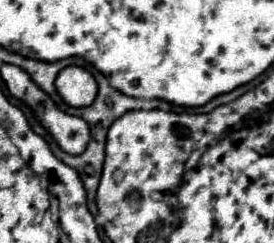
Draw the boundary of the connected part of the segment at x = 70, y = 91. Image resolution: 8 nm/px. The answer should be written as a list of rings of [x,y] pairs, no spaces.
[[[76,65],[64,67],[58,73],[56,89],[60,97],[72,107],[86,107],[88,103],[92,103],[92,99],[96,99],[98,91],[94,77],[86,69]]]

